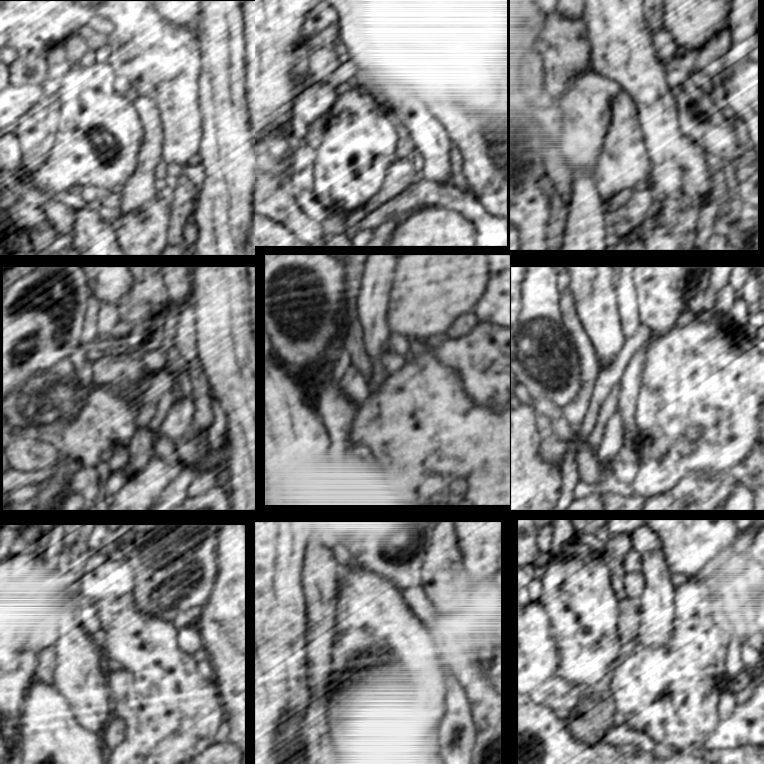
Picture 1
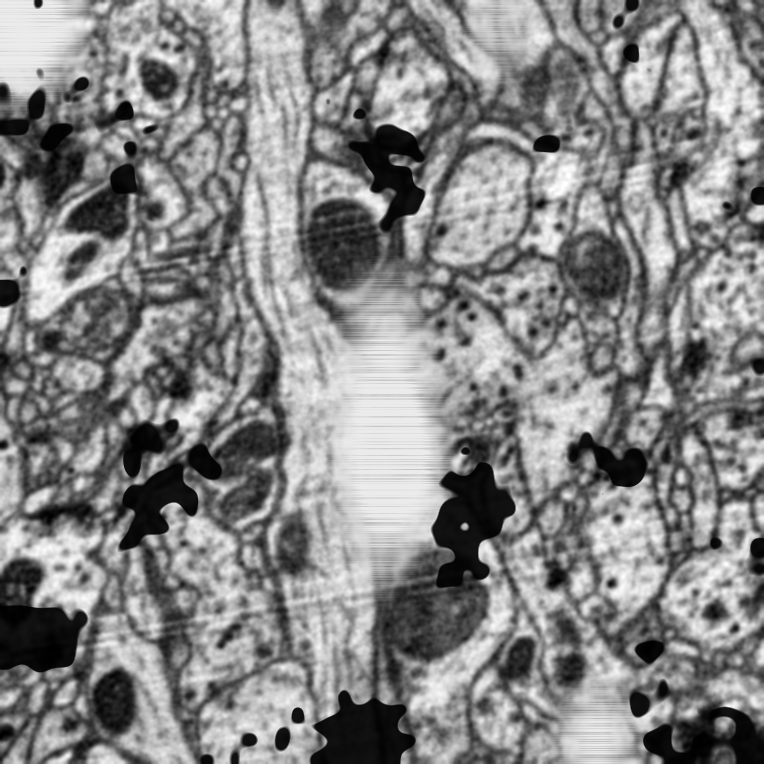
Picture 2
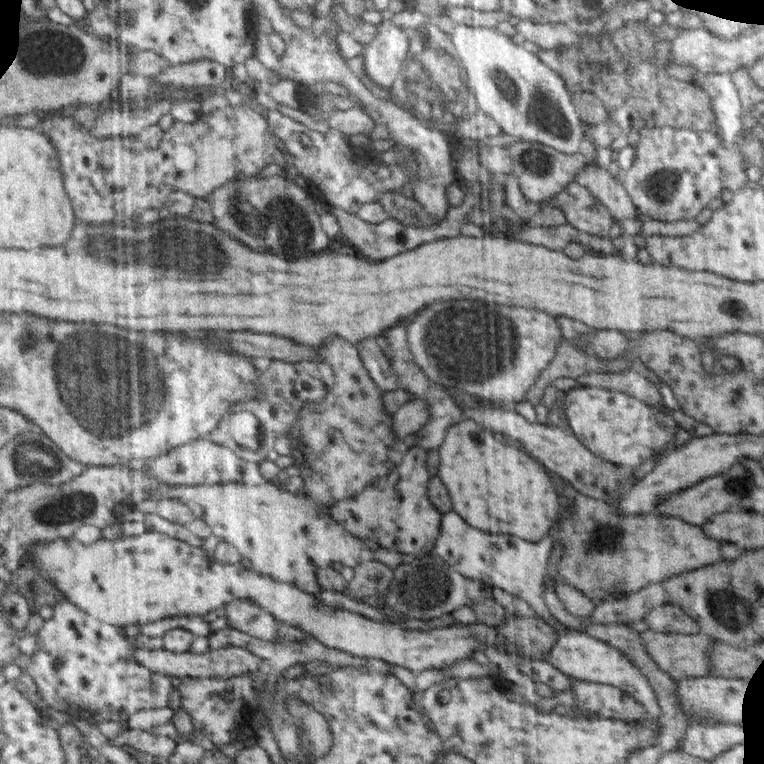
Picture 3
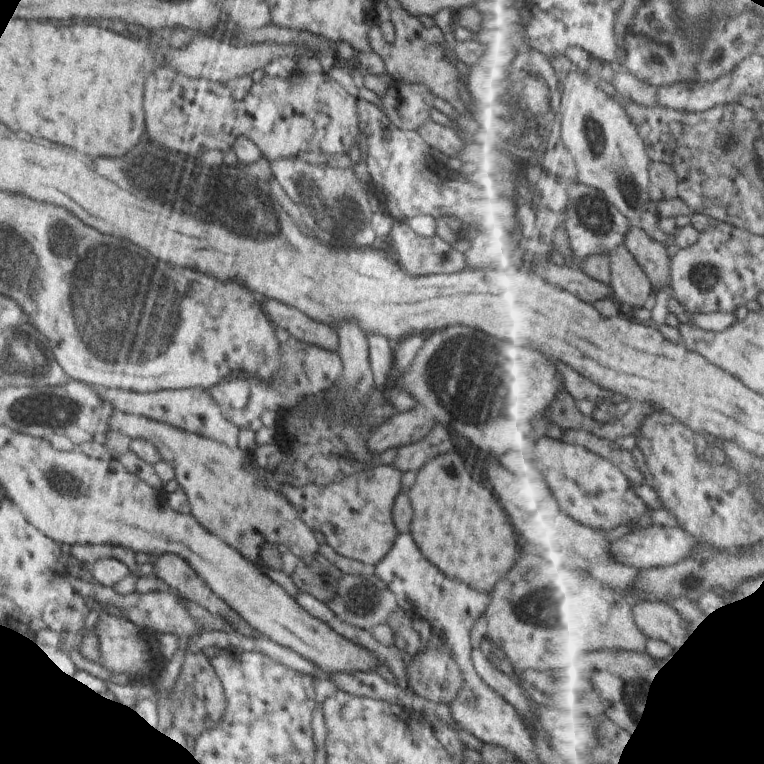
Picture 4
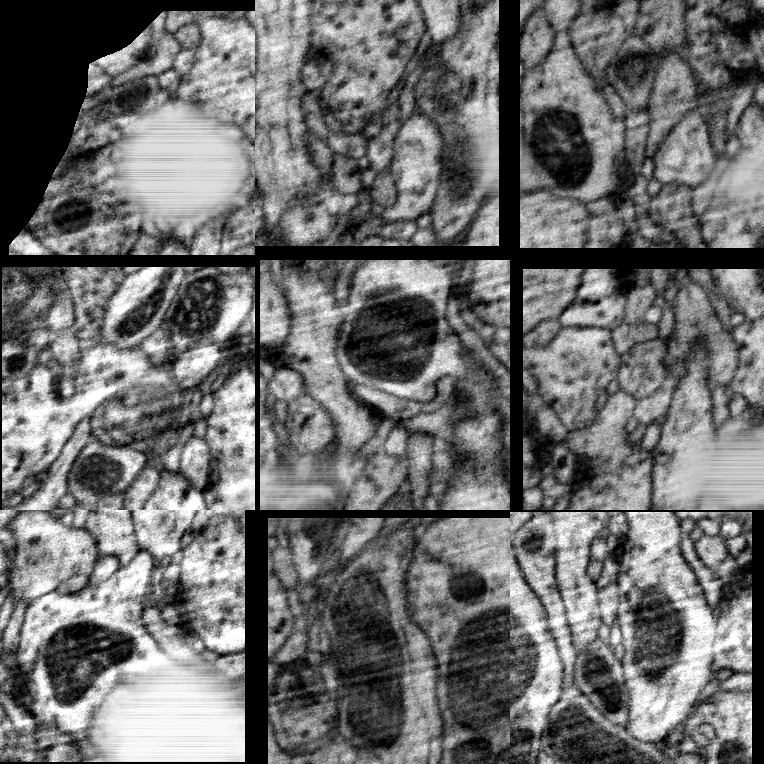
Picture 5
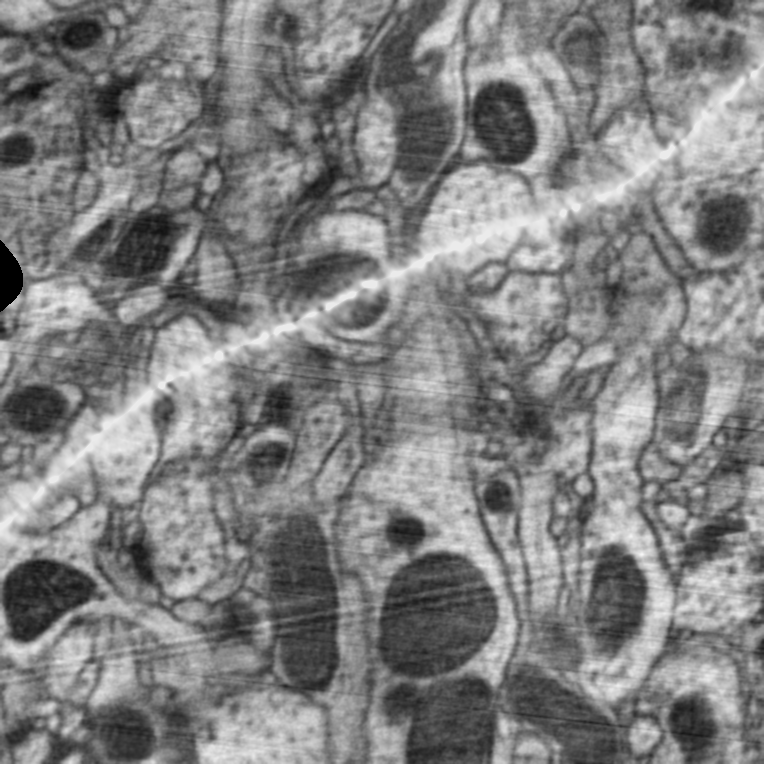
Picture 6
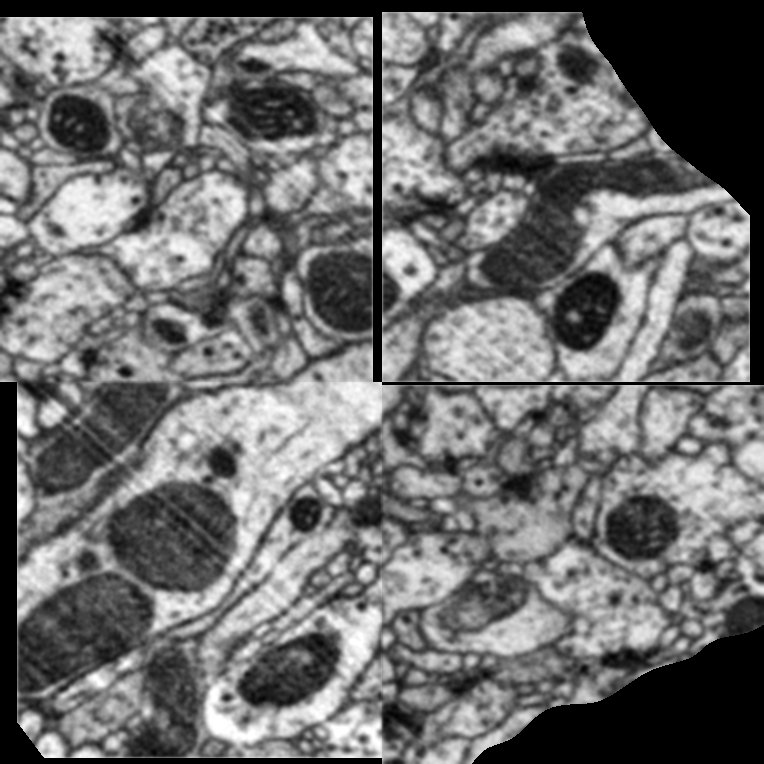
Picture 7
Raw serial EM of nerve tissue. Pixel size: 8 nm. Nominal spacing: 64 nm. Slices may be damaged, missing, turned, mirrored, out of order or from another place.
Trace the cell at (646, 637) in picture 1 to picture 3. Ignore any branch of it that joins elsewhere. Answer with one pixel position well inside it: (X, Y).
(229, 662)

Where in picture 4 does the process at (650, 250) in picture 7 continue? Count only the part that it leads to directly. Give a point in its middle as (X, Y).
(654, 620)

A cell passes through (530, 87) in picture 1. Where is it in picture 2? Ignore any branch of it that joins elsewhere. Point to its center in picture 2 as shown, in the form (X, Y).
(590, 18)

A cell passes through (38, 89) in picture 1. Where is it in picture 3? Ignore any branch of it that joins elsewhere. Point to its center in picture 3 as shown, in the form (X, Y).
(718, 90)

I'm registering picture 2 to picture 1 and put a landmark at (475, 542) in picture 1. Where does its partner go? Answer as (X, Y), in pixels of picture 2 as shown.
(537, 458)

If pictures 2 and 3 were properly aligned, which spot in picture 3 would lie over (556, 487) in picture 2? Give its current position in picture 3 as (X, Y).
(207, 518)

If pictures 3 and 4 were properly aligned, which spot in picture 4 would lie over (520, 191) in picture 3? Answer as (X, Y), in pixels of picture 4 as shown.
(572, 236)

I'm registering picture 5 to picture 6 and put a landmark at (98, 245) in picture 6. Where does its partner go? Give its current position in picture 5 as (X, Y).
(153, 308)

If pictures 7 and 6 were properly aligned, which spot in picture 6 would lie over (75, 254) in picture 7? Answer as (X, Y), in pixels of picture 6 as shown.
(151, 483)

